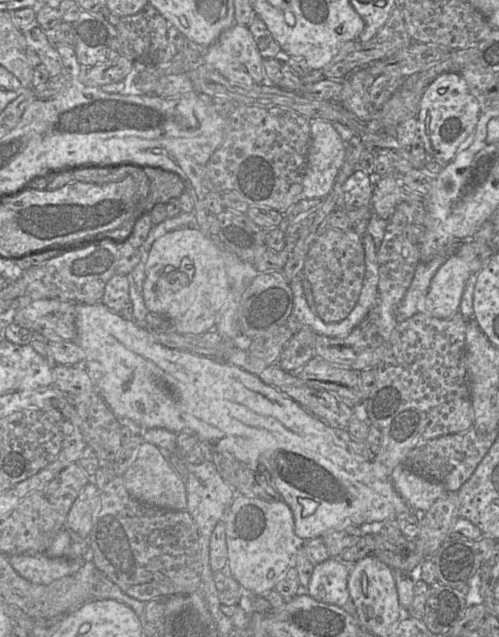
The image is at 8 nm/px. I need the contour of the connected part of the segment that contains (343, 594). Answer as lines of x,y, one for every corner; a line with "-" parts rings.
334,558
315,565
307,589
299,587
299,594
309,595
318,602
334,604
354,613
348,591
348,577
352,565

